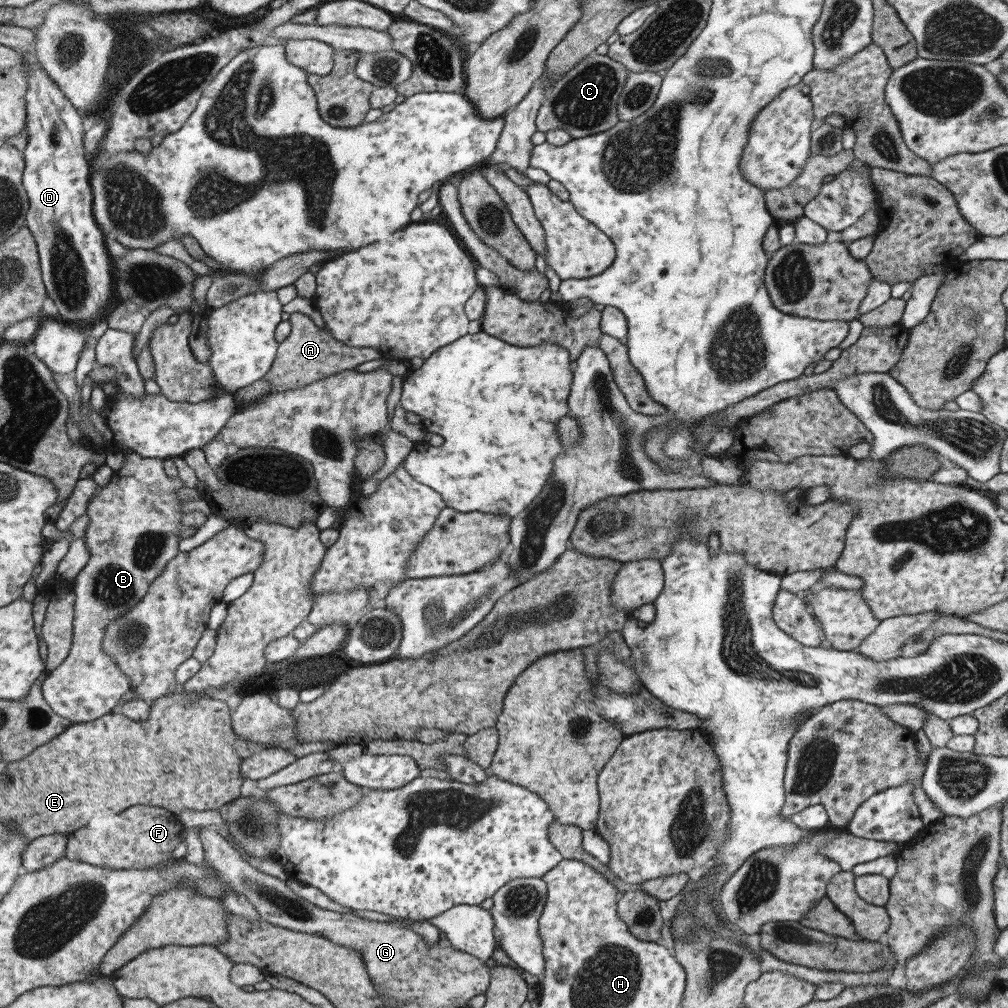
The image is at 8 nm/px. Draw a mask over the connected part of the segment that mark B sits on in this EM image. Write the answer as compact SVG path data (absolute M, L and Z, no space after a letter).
M135 453L125 455L125 465L111 475L109 483L100 487L97 496L91 498L85 516L90 523L85 529L83 540L90 552L89 560L72 581L73 602L71 646L67 656L59 666L46 672L41 683L42 697L58 716L69 723L83 723L97 720L113 712L118 700L130 691L130 682L110 656L101 650L104 626L120 614L127 612L139 602L149 584L161 574L161 570L177 553L178 532L181 530L181 501L177 500L175 490L183 488L178 477L169 479L155 458L142 458Z

